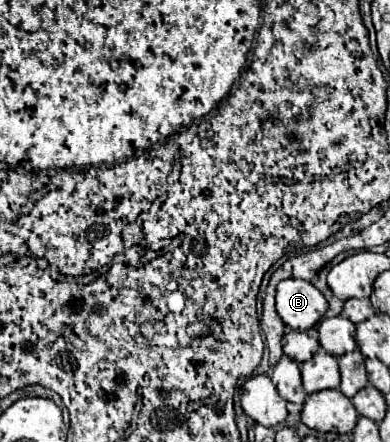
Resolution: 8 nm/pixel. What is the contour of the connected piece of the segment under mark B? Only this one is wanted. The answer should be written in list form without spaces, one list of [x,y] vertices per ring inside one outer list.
[[[285,279],[277,285],[277,313],[291,329],[311,329],[323,319],[325,311],[325,297],[309,281]]]

